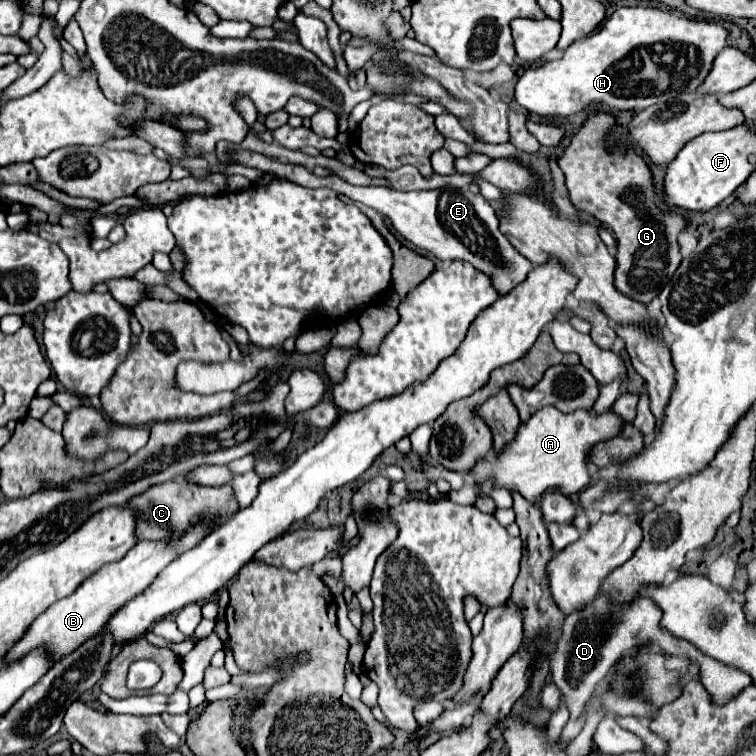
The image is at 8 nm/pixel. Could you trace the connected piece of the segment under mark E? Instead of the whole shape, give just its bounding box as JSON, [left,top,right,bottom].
[232,150,532,294]

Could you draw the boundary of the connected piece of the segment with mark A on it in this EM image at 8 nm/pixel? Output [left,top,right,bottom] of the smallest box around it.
[472,406,624,502]

